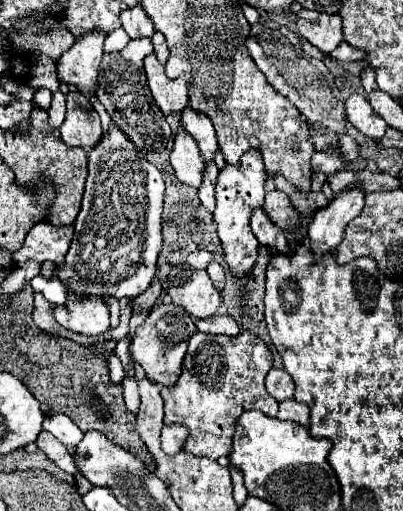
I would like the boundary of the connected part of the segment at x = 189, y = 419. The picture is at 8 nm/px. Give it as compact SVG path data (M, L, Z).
M242 330L238 336L212 336L212 334L196 332L190 338L180 380L172 388L162 388L164 410L166 410L164 424L184 424L190 432L182 450L194 456L208 456L212 460L218 460L220 456L230 454L234 424L244 410L260 410L266 416L274 418L278 414L278 402L264 388L264 378L270 368L272 368L270 348L256 334L248 330Z

